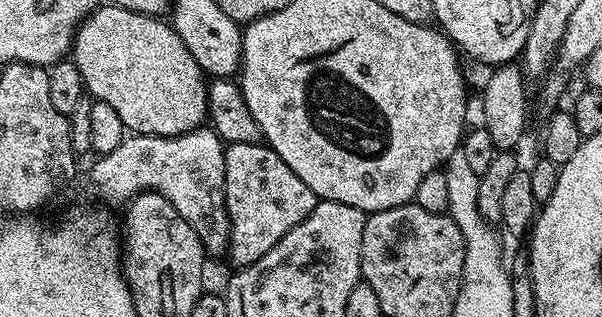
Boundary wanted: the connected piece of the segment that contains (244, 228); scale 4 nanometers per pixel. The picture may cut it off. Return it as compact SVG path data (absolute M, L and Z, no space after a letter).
M225 145L225 206L229 215L230 230L227 257L234 261L234 266L253 265L260 257L267 255L267 251L271 251L271 247L275 247L275 243L279 243L283 235L290 233L295 226L303 223L303 219L307 219L307 215L311 215L318 200L311 187L307 187L307 183L303 183L303 179L299 179L299 175L295 175L295 171L291 171L291 167L287 167L287 163L283 163L283 159L279 159L277 152L268 145Z

